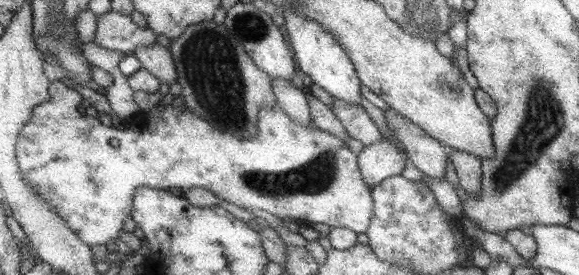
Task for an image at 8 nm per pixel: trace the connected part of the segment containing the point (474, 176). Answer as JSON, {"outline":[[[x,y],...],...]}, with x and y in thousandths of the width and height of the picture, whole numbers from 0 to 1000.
{"outline":[[[782,545],[777,560],[779,600],[793,647],[796,680],[803,687],[807,709],[824,705],[832,695],[832,582],[820,560],[796,545]]]}

